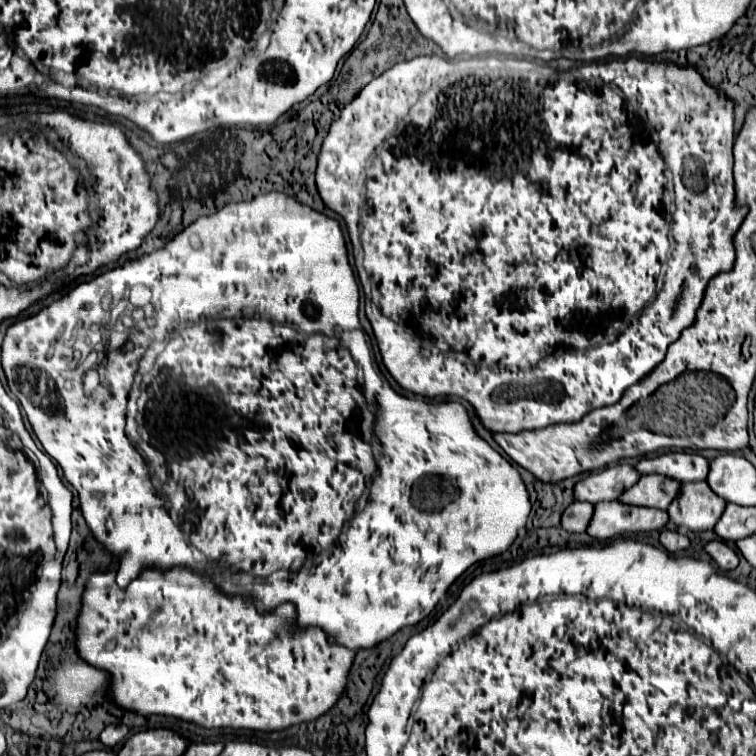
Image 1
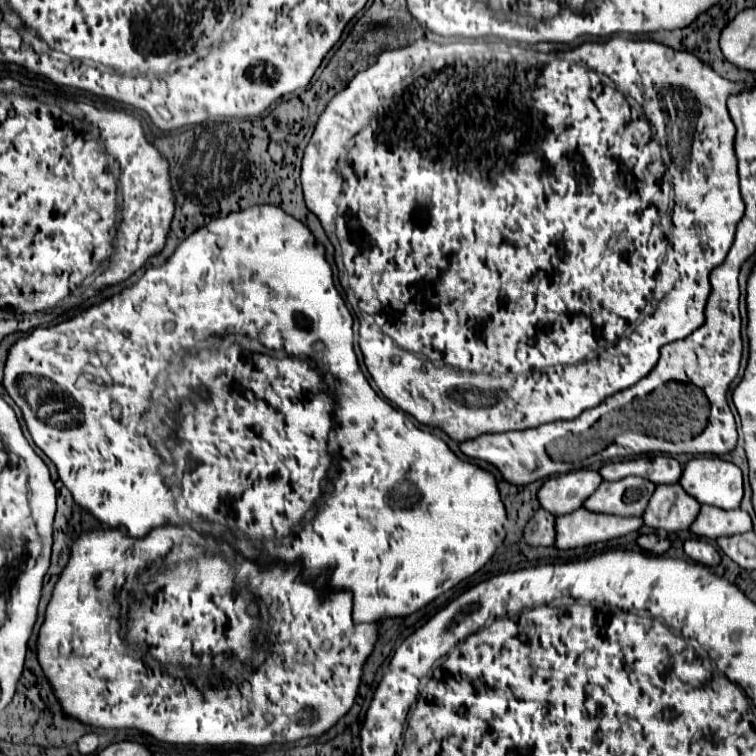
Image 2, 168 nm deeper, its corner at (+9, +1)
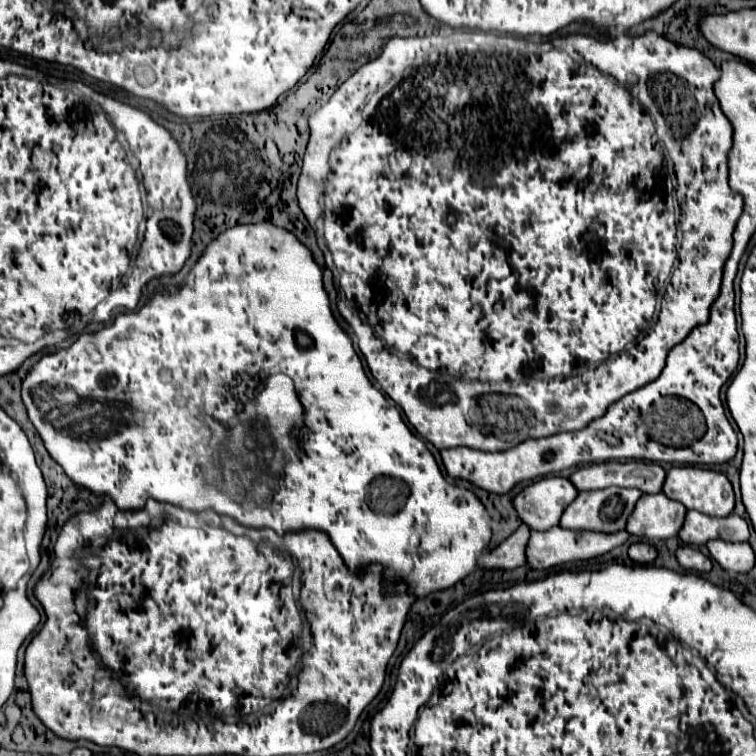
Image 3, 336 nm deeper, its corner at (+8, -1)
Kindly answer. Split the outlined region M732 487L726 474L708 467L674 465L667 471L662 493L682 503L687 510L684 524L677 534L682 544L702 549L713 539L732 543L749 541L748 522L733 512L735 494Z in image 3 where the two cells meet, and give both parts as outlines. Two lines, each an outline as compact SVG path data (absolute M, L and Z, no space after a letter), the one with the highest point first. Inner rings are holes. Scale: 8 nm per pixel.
M674 465L667 471L662 493L682 503L686 510L694 510L710 517L728 517L734 510L735 494L726 474L703 466Z
M687 510L684 524L677 536L682 544L702 549L713 539L732 543L748 542L748 526L748 522L734 512L728 517L710 517L698 511Z

